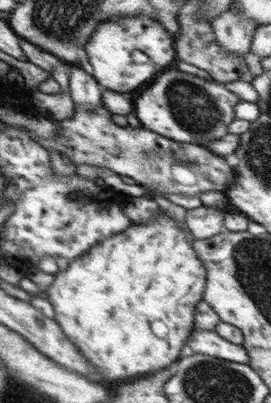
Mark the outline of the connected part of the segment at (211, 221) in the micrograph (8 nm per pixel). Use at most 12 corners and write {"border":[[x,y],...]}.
{"border":[[200,206],[186,212],[192,239],[227,231],[225,210]]}

